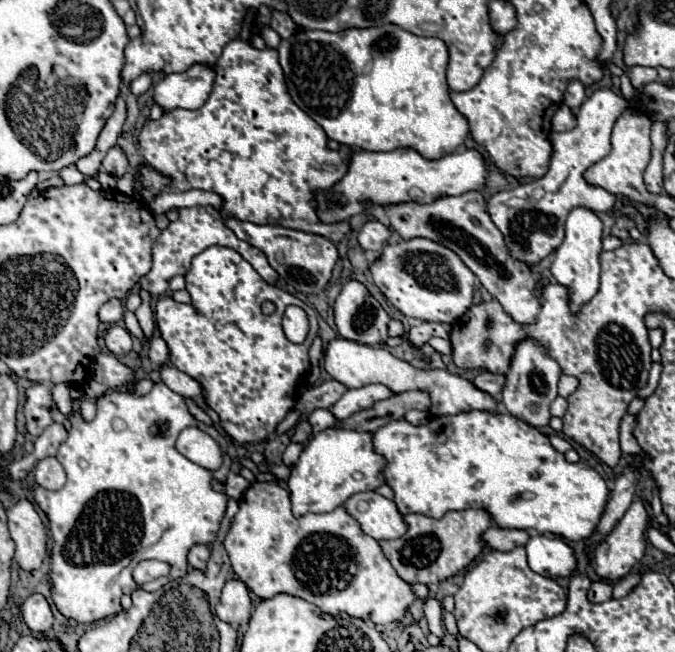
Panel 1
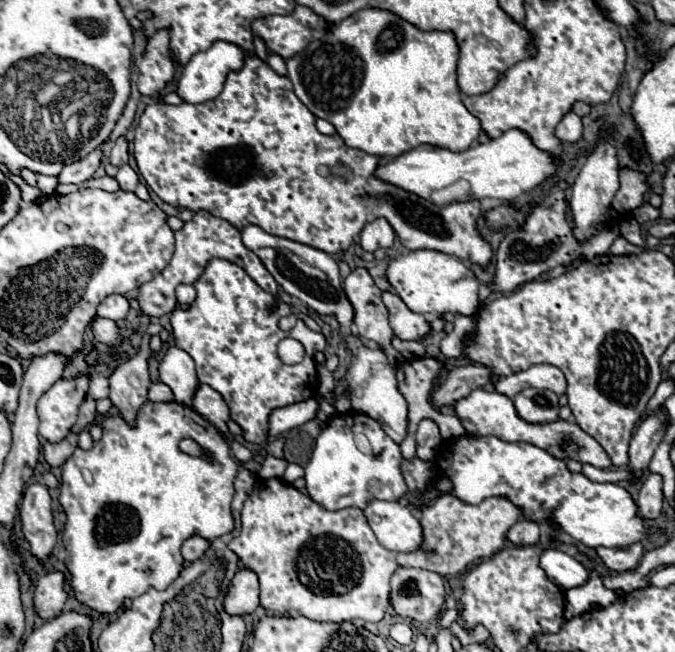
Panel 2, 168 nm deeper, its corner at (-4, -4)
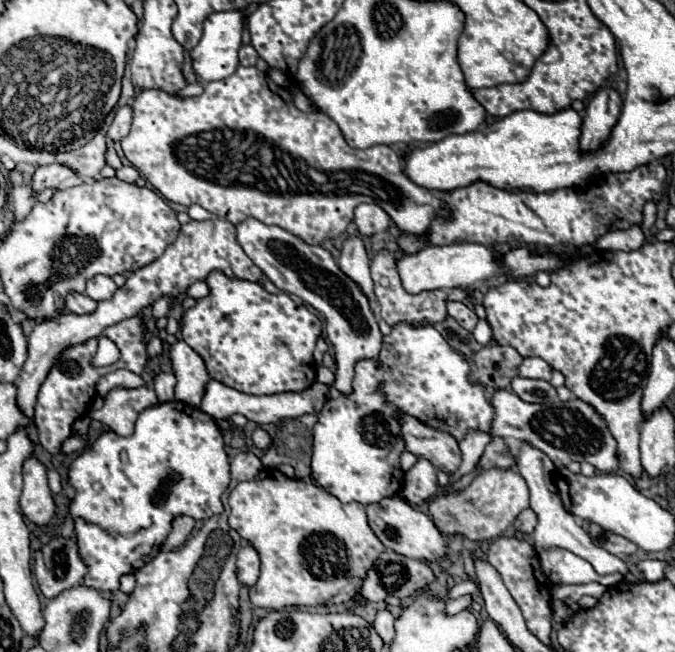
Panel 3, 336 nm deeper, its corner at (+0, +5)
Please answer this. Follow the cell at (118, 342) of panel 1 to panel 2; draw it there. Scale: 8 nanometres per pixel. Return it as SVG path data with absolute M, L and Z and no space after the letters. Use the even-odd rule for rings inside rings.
M94 317L90 321L90 329L94 333L94 339L100 341L100 343L106 343L108 347L116 349L120 345L120 335L118 335L118 329L116 329L116 323L110 321L110 319L102 319L102 317Z

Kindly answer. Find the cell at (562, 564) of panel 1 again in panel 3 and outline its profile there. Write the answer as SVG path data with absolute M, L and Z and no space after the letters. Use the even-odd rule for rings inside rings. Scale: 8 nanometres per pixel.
M550 548L540 552L540 564L544 574L552 582L564 582L564 584L598 582L602 586L614 586L624 580L622 574L606 574L606 576L596 574L586 560L562 548Z

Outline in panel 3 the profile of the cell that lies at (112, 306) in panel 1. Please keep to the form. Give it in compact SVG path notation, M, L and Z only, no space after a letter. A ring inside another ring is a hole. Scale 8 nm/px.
M96 276L96 278L88 280L88 284L86 284L86 296L90 296L96 302L110 300L116 290L118 290L118 286L114 284L114 280L110 276Z

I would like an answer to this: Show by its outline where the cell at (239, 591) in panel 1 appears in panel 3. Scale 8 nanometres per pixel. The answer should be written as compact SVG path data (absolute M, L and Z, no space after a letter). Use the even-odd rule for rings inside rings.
M244 546L238 552L238 560L236 560L236 574L240 584L252 588L258 580L260 574L260 558L256 554L256 550L252 546Z

